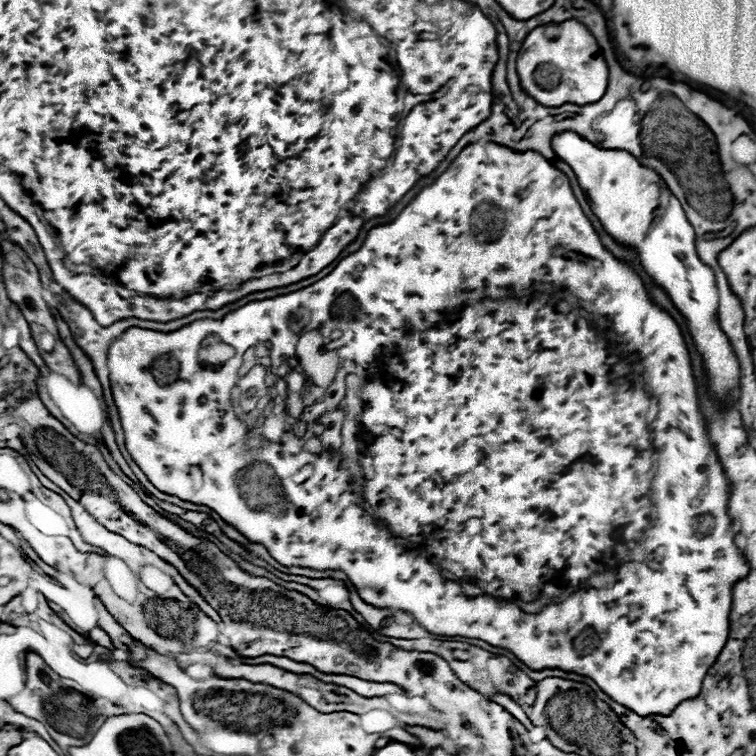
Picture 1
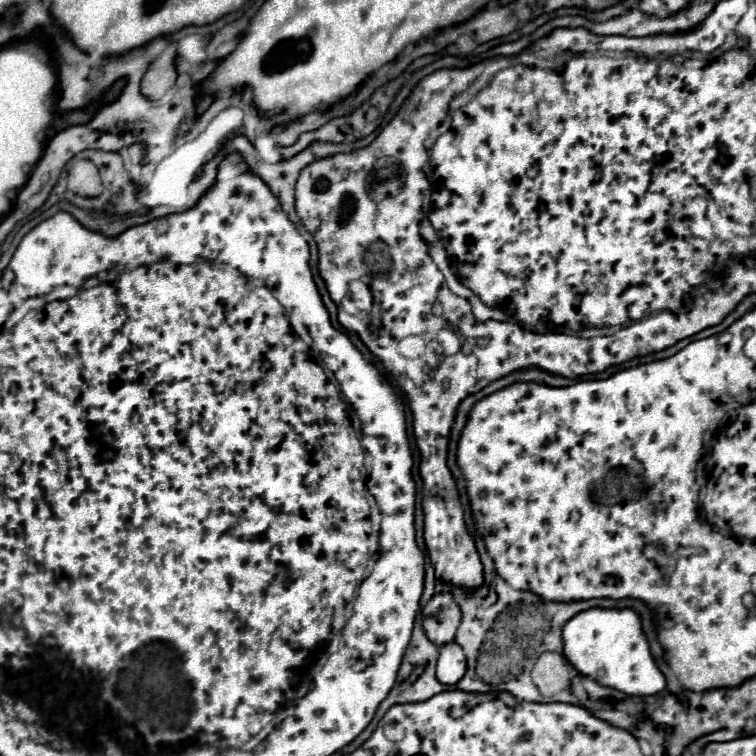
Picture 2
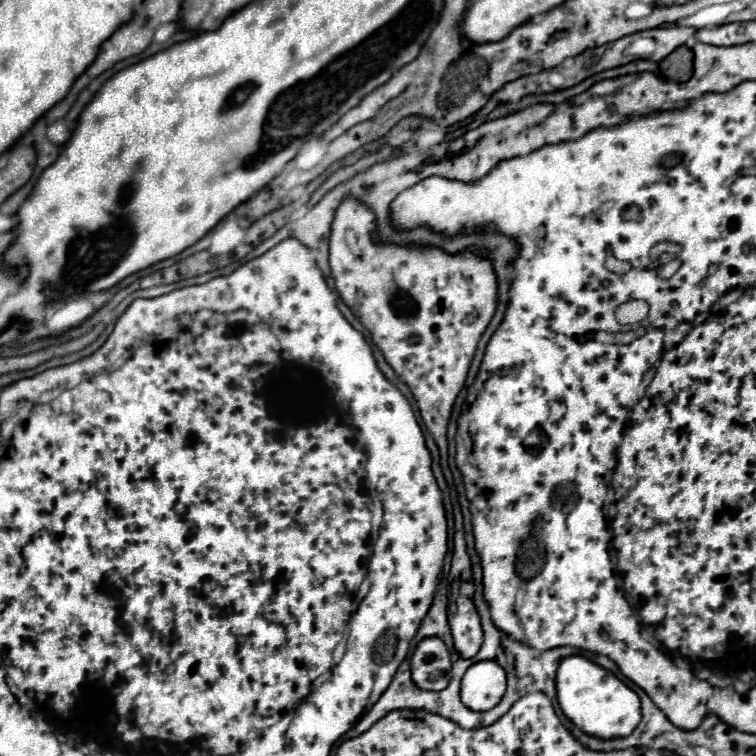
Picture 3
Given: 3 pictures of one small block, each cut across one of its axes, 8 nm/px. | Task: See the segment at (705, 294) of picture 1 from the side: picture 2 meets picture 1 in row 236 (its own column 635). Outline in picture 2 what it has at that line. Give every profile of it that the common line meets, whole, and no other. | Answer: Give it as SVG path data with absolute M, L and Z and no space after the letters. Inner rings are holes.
M630 608L584 610L564 624L562 640L564 640L564 658L582 676L592 678L602 686L620 690L630 696L652 696L660 694L666 688L666 680L652 660L648 640L642 632L640 616Z

